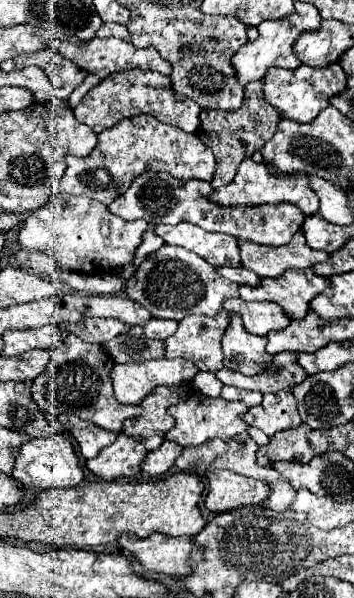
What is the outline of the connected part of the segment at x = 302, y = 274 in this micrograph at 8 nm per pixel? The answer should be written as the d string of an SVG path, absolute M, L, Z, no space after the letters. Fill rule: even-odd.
M286 269L286 273L282 273L280 277L262 277L260 285L256 285L256 289L252 289L250 285L240 285L240 297L244 301L274 301L278 303L290 319L300 319L306 317L308 313L308 303L328 287L328 279L314 275L310 269Z

